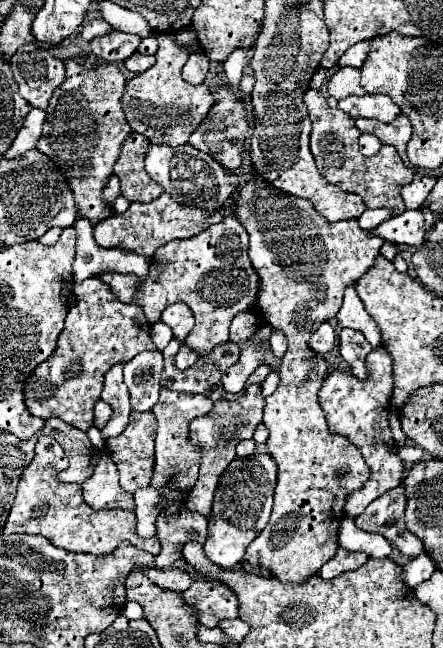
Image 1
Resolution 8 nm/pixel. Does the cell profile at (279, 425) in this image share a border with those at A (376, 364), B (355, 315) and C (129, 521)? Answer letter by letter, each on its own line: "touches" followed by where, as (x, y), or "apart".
A: touches (347, 440)
B: touches (342, 298)
C: apart

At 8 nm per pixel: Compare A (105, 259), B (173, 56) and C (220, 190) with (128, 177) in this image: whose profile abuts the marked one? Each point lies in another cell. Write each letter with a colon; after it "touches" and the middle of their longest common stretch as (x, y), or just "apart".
A: apart
B: touches (142, 135)
C: touches (147, 171)

